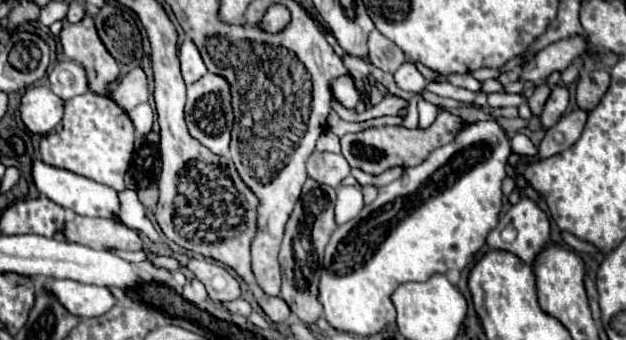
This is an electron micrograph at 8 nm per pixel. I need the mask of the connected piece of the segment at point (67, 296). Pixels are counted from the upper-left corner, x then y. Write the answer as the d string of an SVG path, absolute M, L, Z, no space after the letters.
M47 279L45 289L55 293L67 311L77 317L99 317L117 305L117 299L109 289L73 279Z

